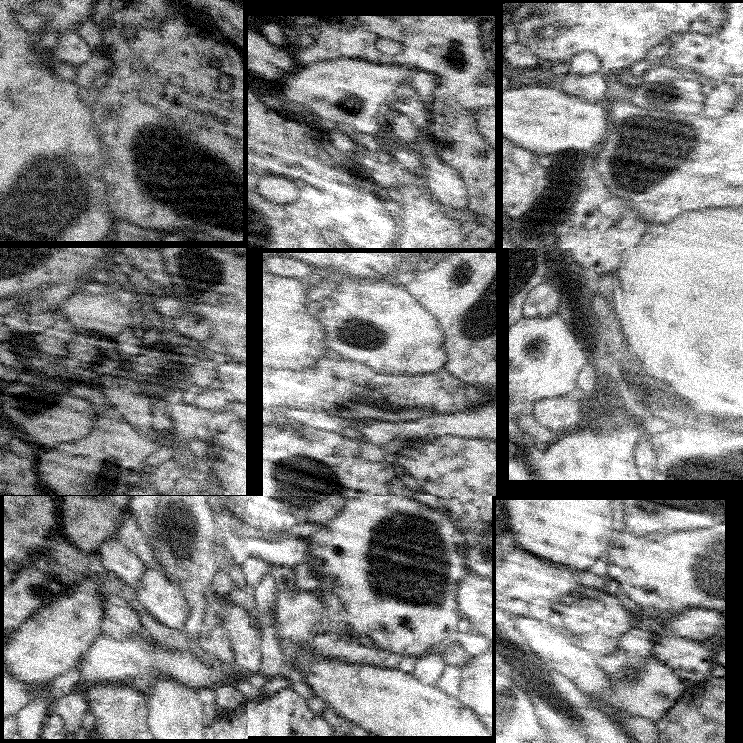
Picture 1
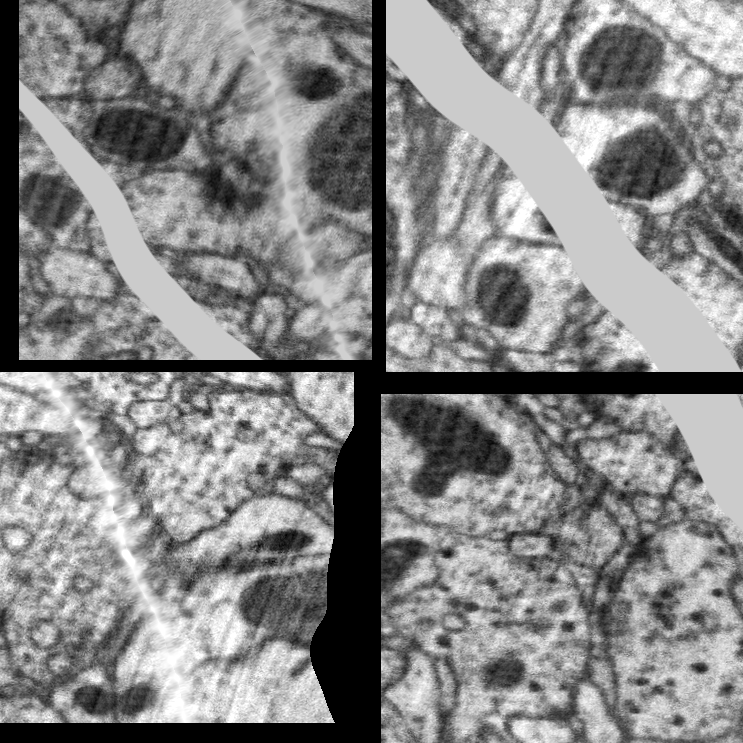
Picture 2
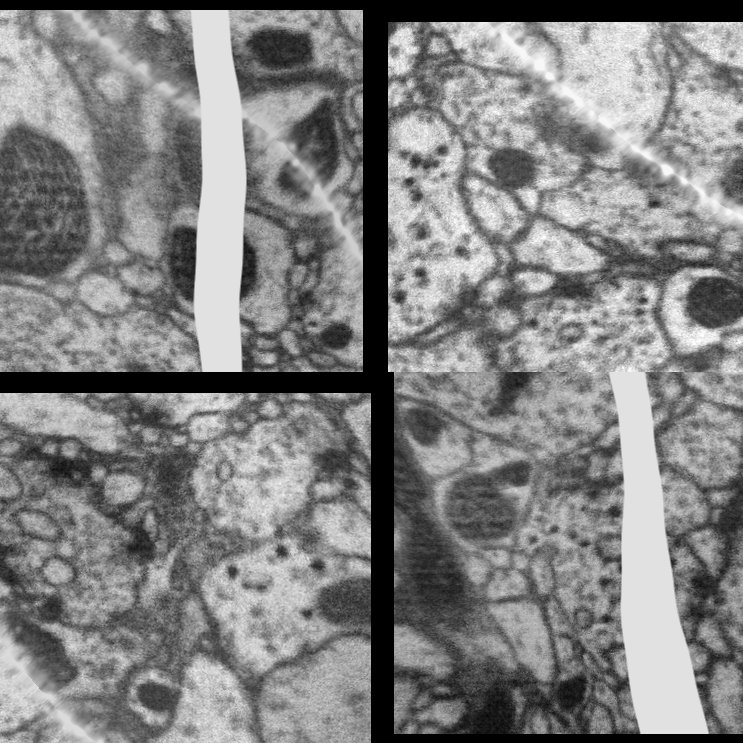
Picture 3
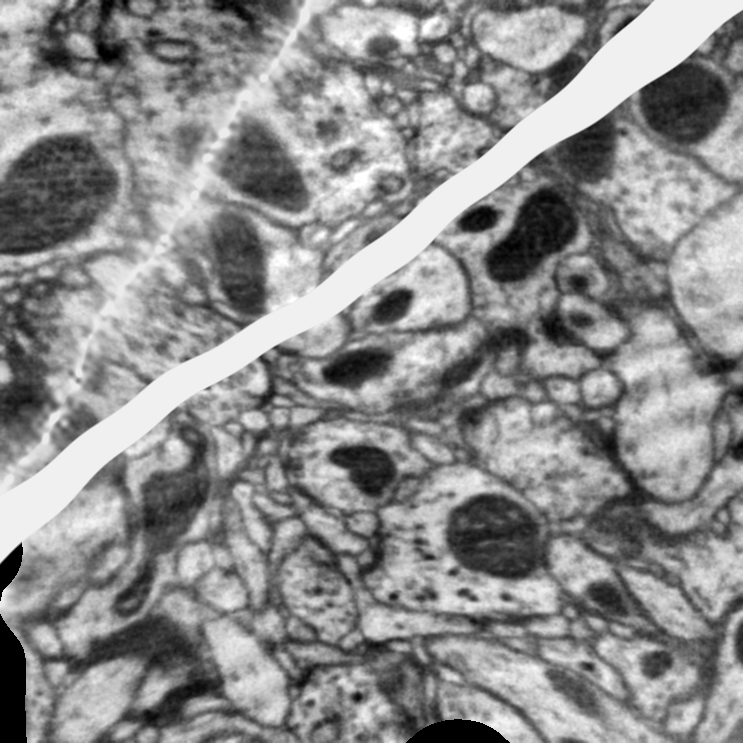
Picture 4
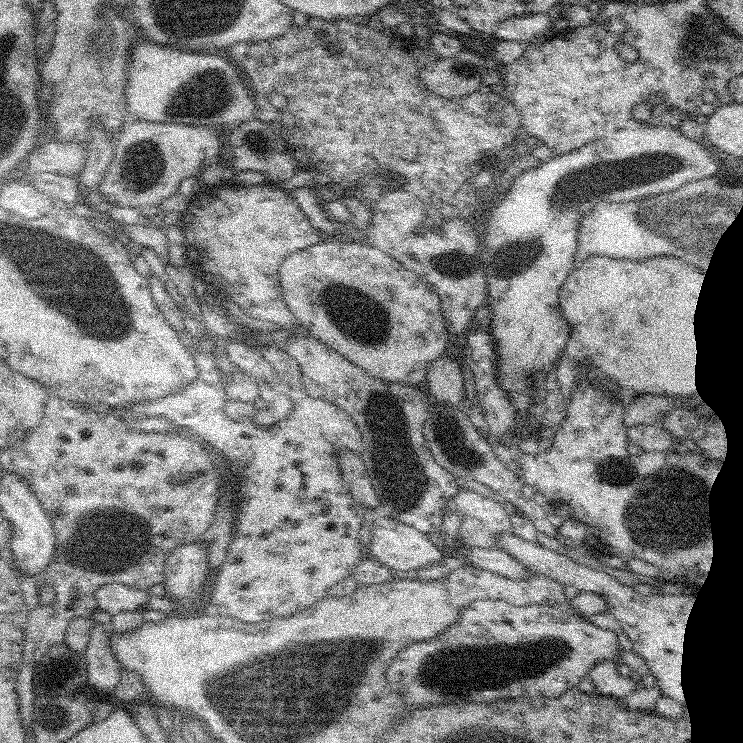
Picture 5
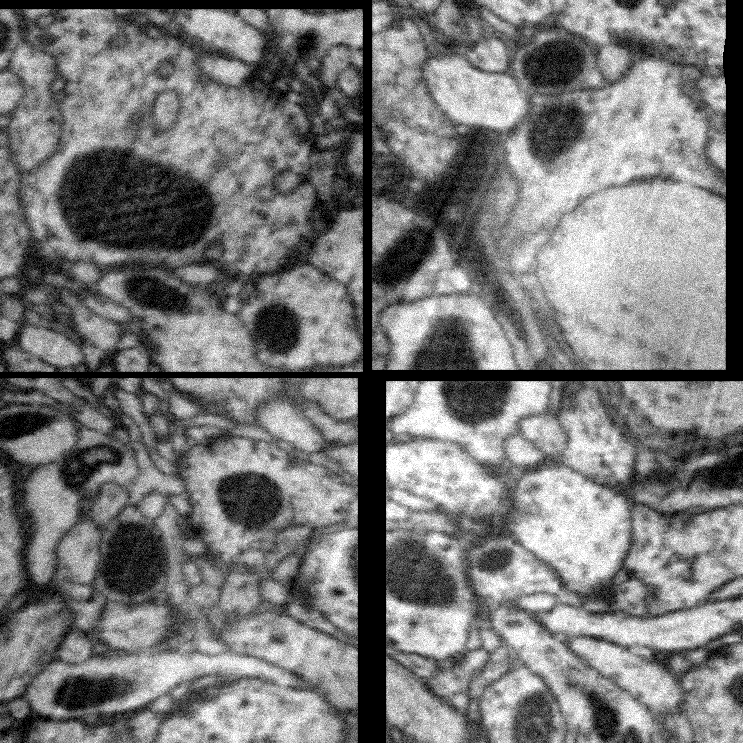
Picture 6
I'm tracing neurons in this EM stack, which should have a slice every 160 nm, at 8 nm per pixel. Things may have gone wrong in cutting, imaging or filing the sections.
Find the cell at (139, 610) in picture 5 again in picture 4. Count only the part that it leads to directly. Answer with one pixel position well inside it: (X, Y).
(380, 623)

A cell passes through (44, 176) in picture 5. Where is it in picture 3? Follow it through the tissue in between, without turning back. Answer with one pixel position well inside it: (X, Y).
(142, 280)

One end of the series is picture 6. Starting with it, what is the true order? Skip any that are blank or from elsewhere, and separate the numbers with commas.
6, 1, 4, 3, 2, 5

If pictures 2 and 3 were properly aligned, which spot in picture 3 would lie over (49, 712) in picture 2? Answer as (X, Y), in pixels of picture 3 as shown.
(104, 701)

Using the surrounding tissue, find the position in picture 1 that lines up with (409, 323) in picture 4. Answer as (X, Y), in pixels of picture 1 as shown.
(371, 352)

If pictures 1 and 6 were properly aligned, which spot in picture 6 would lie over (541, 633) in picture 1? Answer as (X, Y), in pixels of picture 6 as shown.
(566, 619)

